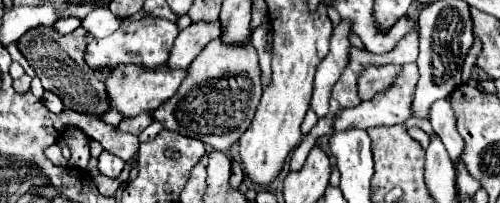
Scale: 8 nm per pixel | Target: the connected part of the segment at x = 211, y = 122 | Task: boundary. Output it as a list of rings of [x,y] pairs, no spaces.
[[[213,40],[193,60],[175,96],[151,114],[163,128],[197,138],[203,144],[225,152],[241,138],[243,130],[249,128],[261,94],[261,70],[251,42],[245,46],[225,46],[221,40]]]

